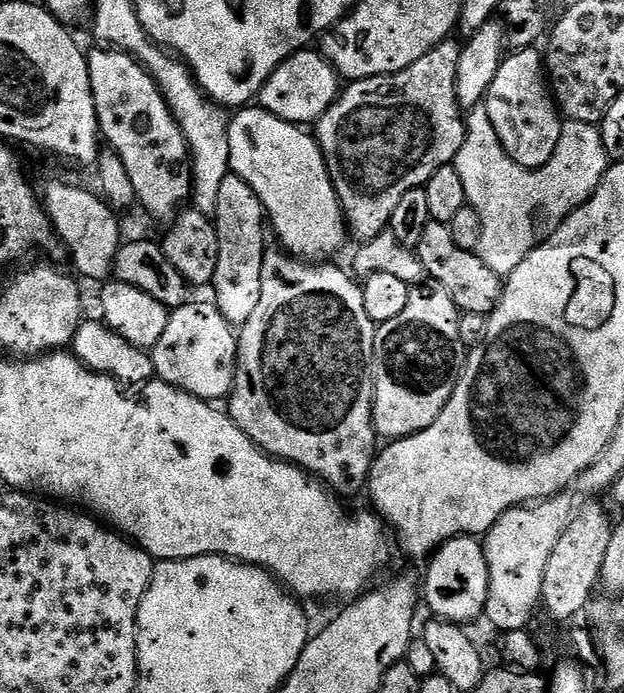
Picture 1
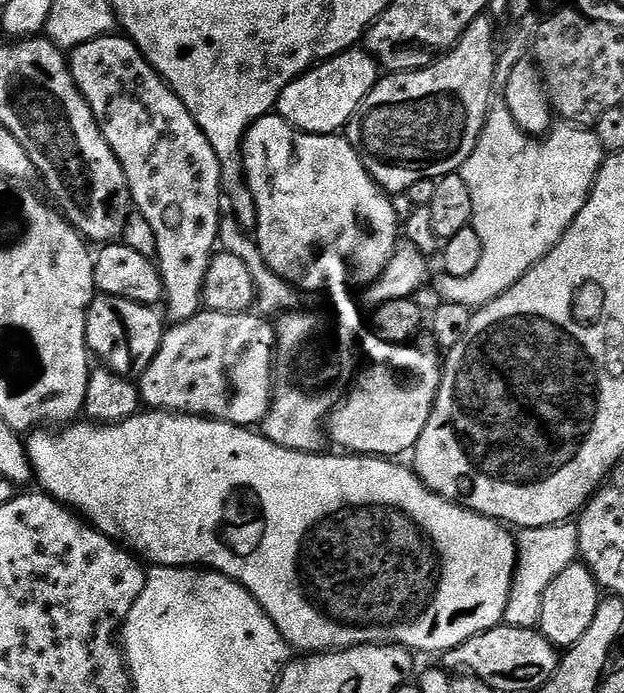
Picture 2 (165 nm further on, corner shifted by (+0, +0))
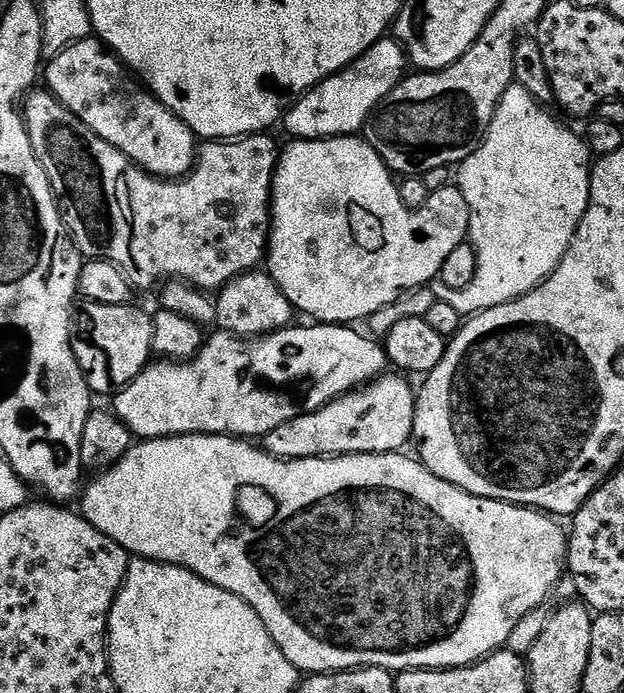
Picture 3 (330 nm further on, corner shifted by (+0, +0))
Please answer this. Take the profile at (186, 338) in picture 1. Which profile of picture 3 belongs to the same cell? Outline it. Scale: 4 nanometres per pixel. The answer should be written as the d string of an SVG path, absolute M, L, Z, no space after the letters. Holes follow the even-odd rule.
M319 322L309 325L309 328L289 326L259 338L213 331L192 359L149 363L126 387L115 393L116 416L131 430L133 437L145 440L160 440L164 436L263 438L270 434L270 430L278 430L282 422L290 422L305 412L317 412L347 392L363 388L385 375L389 367L388 355L371 335L363 332L363 336L352 326Z

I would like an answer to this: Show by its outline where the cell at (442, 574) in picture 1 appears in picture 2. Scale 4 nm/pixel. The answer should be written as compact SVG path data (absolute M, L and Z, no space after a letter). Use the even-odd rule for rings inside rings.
M141 410L136 415L126 418L117 424L80 423L72 422L67 426L61 427L59 430L36 430L27 437L26 447L29 461L32 463L35 483L47 495L59 500L61 504L73 510L79 510L82 513L83 519L87 520L92 527L97 528L103 536L109 536L117 544L127 548L129 552L135 554L141 561L147 562L149 565L161 568L196 568L199 566L204 570L221 572L226 578L238 582L260 603L262 610L274 622L274 626L278 626L278 630L285 642L293 649L301 648L301 653L315 654L317 652L330 652L342 648L362 646L363 644L398 644L401 648L407 648L416 654L419 654L419 652L437 652L437 654L443 654L449 652L451 648L457 648L462 642L466 642L478 634L489 632L491 628L497 627L503 621L506 602L510 598L512 575L516 572L516 536L513 533L508 533L511 531L505 525L501 524L499 520L492 520L488 516L479 516L477 512L471 512L470 509L464 508L460 504L451 504L446 498L434 494L420 481L419 476L416 475L411 467L403 468L400 462L397 462L395 459L381 458L379 456L362 456L359 454L324 456L325 454L314 452L299 452L298 450L290 450L289 448L283 448L274 442L270 442L259 431L253 430L248 426L227 424L225 420L213 420L202 416L190 416L167 410Z

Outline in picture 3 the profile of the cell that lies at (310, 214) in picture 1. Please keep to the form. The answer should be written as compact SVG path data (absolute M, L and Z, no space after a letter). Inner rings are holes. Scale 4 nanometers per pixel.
M359 135L332 136L328 140L293 139L288 143L292 144L283 145L280 161L276 163L276 173L272 179L272 229L268 235L266 271L272 281L282 290L282 294L286 294L286 298L292 303L297 313L305 312L306 315L312 316L308 318L322 324L352 326L357 323L355 320L367 321L368 316L374 314L375 311L390 306L400 297L407 296L416 289L431 285L439 277L442 262L446 262L446 257L457 246L469 239L470 206L466 206L466 198L460 192L459 187L449 186L431 193L426 203L420 208L415 210L409 208L404 212L407 206L402 202L399 183L395 180L391 169L387 168L384 160L376 150L369 146L368 141Z

